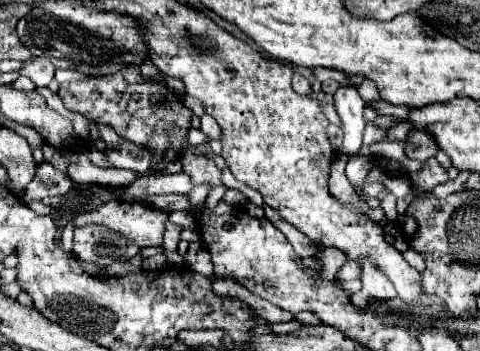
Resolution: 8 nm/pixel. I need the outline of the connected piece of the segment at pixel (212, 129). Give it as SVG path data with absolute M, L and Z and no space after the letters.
M210 115L202 117L202 127L200 129L202 129L204 135L208 135L212 139L220 139L220 127L218 127L218 123Z

